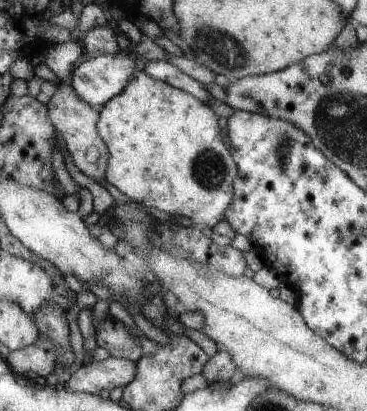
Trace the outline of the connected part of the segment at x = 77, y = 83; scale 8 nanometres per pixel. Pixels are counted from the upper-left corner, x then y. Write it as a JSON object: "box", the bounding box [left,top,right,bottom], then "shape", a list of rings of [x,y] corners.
{"box":[70,49,142,109],"shape":[[[131,49],[127,50],[125,55],[122,51],[117,51],[115,54],[84,58],[75,67],[70,85],[81,100],[100,109],[109,99],[116,97],[129,81],[132,81],[135,73],[141,68],[141,61],[142,59],[137,57]]]}

